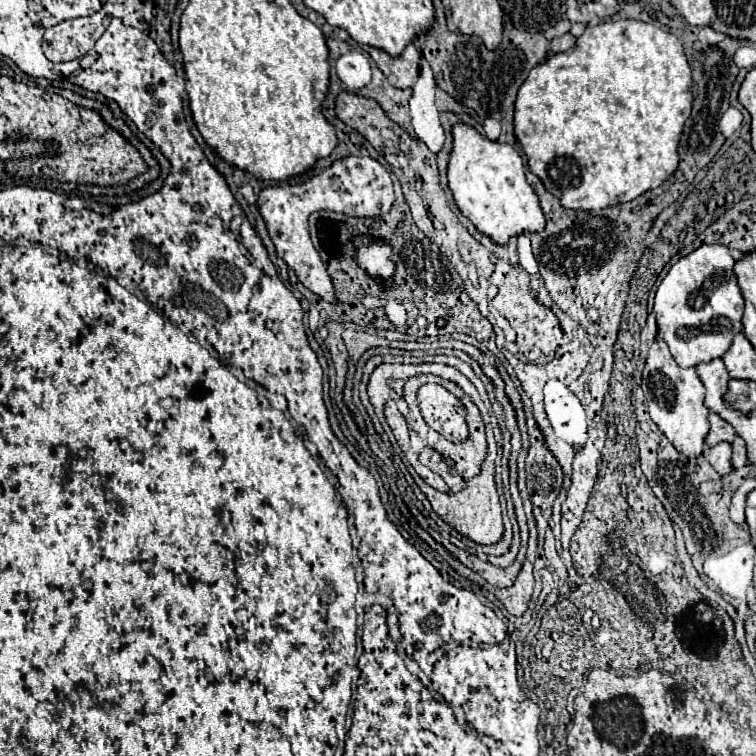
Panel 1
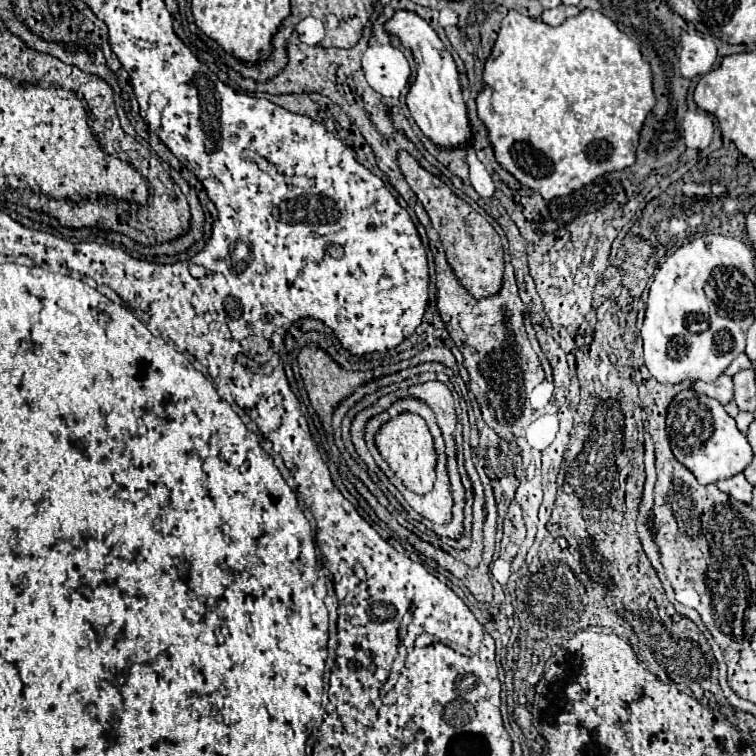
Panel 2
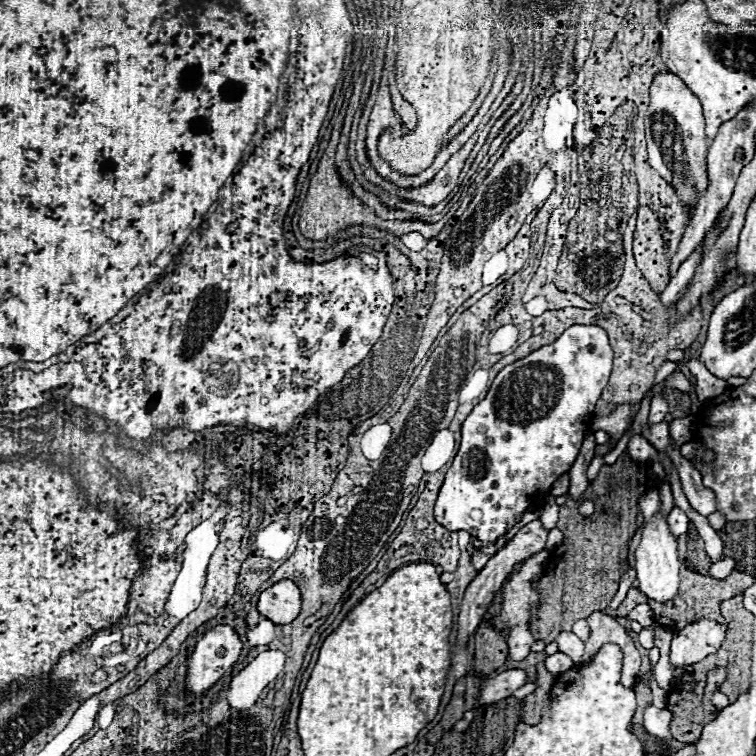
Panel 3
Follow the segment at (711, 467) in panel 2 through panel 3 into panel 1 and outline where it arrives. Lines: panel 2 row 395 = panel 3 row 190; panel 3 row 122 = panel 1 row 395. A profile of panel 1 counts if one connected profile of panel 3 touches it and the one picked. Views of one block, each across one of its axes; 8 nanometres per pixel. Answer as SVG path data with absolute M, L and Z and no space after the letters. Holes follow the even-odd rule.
M658 336L650 346L646 368L642 372L642 390L648 402L650 418L660 432L686 456L700 456L704 452L704 438L708 436L708 408L704 406L704 384L694 368L680 368L672 358L666 342Z

